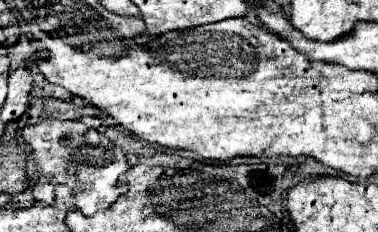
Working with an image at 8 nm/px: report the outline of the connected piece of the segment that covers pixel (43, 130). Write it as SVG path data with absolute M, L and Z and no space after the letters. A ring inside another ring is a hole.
M41 120L23 128L21 136L33 148L37 166L41 168L41 178L33 188L37 204L51 204L55 186L67 184L75 190L77 208L85 216L91 216L97 210L109 208L121 194L127 192L127 188L119 188L119 178L129 170L125 152L97 130L81 130L73 122Z

